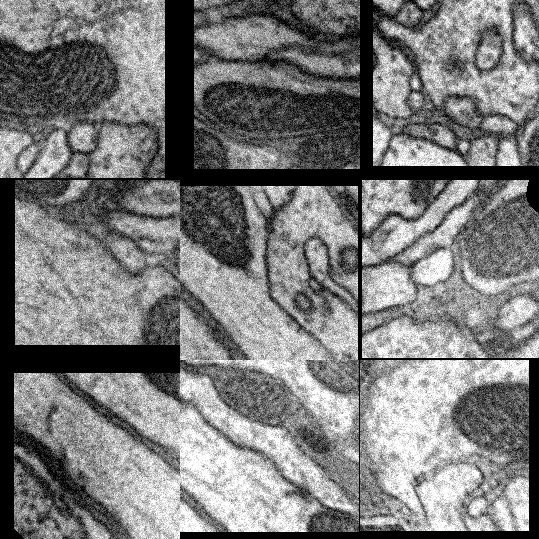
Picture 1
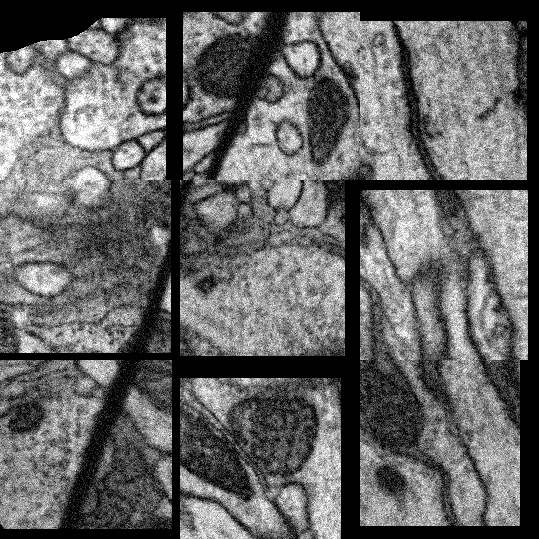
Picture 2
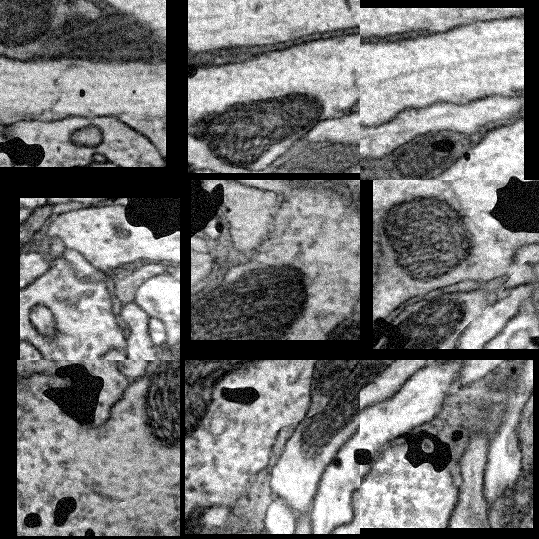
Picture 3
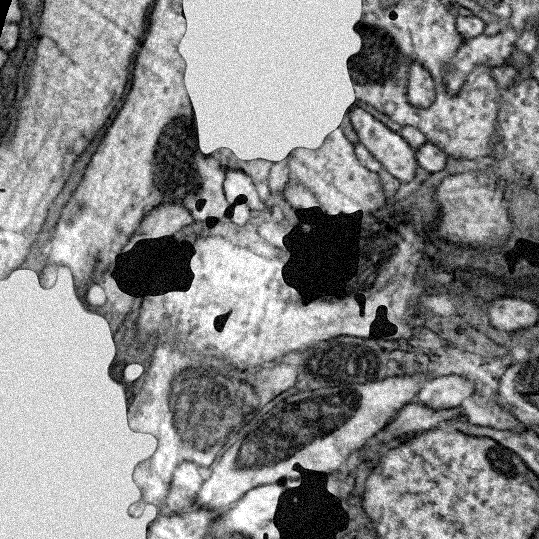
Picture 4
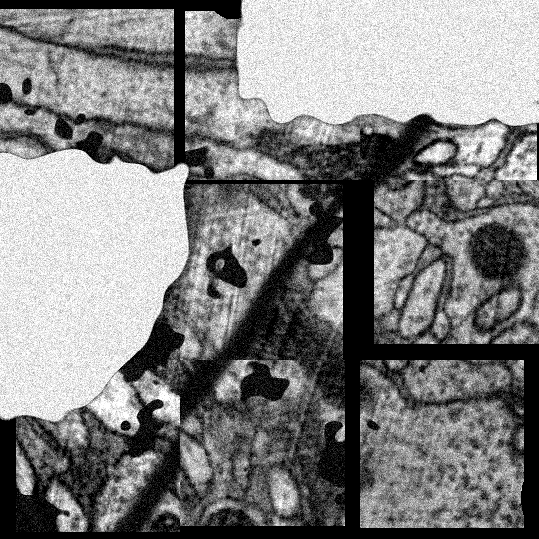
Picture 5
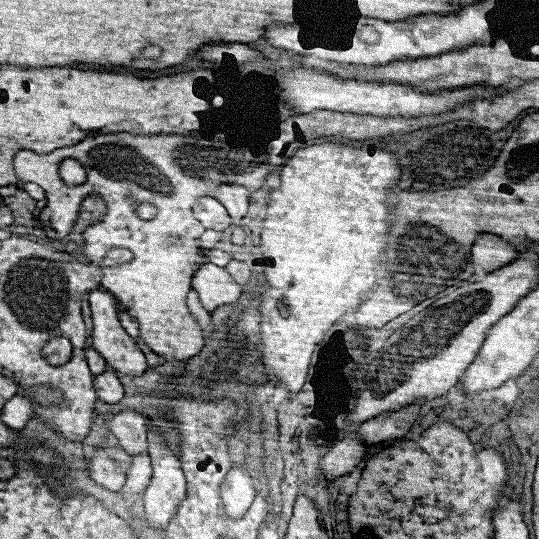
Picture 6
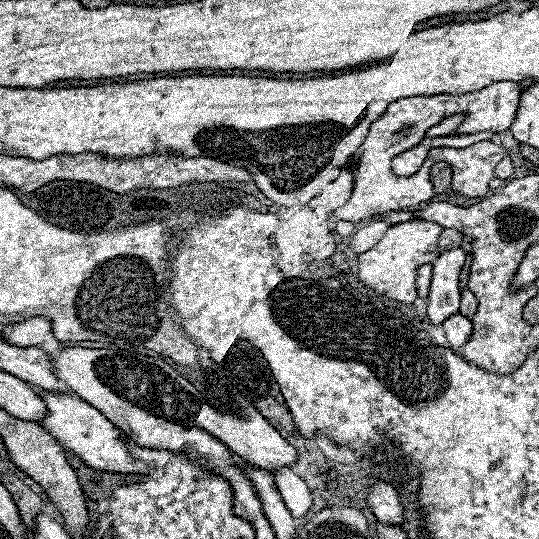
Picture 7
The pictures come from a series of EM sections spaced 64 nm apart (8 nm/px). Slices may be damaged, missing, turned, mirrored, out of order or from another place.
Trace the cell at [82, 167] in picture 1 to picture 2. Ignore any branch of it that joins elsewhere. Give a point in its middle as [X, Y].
[147, 140]

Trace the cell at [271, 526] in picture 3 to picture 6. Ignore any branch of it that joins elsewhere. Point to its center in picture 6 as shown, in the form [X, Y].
[342, 458]

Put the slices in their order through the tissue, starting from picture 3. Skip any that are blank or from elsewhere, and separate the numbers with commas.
3, 1, 7, 5, 4, 2, 6

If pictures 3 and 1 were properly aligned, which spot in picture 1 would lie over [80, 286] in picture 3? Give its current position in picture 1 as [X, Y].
[436, 55]

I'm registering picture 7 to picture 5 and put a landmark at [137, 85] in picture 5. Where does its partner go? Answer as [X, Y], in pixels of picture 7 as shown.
[88, 112]

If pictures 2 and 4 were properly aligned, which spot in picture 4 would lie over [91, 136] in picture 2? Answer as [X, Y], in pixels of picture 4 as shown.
[471, 145]

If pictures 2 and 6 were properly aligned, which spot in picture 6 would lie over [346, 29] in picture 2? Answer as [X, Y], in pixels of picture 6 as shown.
[47, 129]

